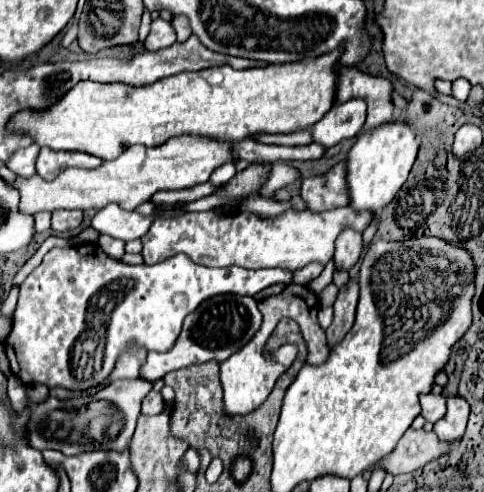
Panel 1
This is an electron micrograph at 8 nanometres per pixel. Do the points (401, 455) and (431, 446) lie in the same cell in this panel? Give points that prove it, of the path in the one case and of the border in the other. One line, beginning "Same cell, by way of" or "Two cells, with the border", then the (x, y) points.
Same cell, by way of (430, 449)

